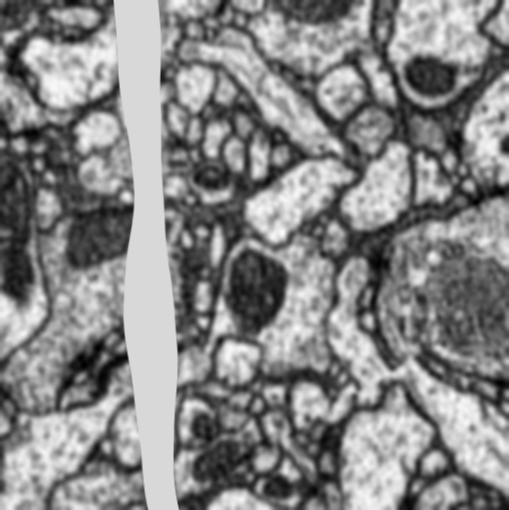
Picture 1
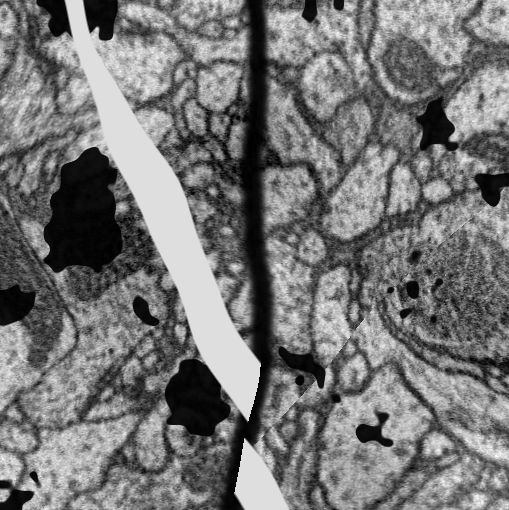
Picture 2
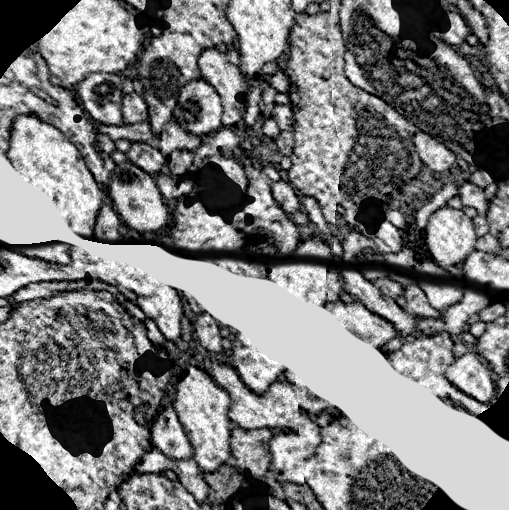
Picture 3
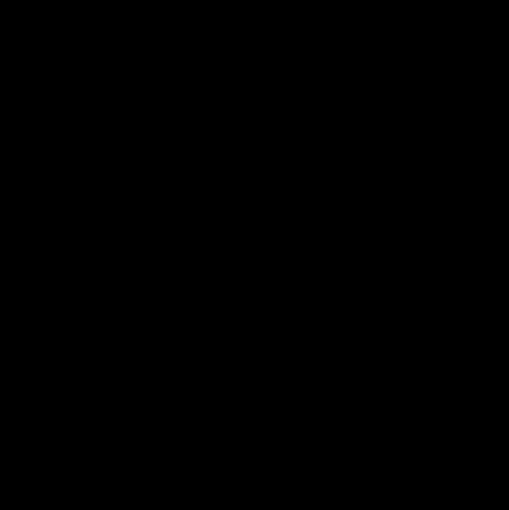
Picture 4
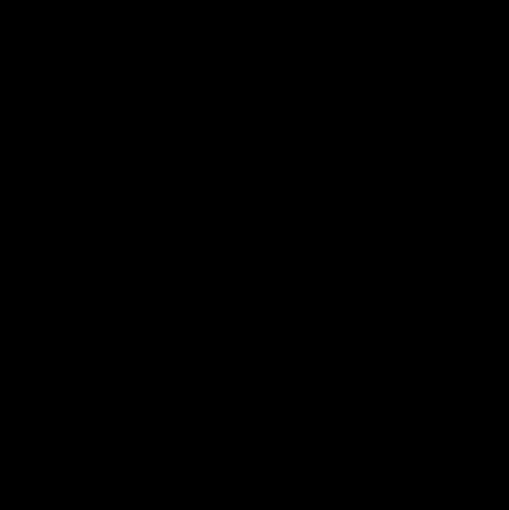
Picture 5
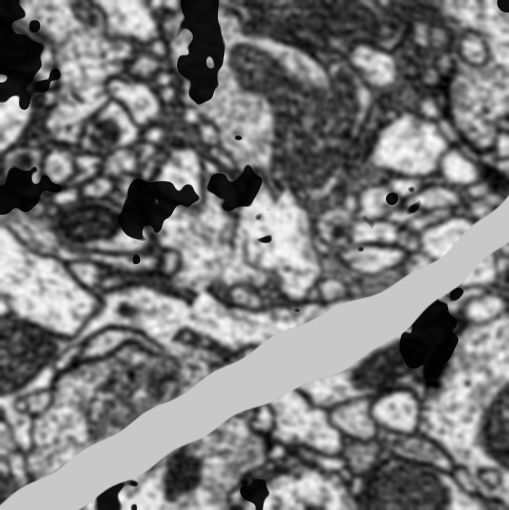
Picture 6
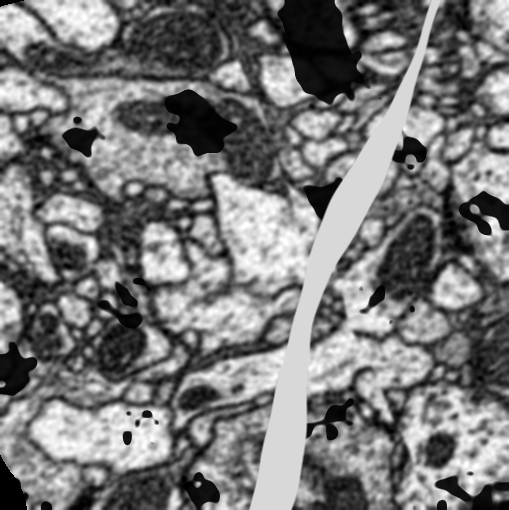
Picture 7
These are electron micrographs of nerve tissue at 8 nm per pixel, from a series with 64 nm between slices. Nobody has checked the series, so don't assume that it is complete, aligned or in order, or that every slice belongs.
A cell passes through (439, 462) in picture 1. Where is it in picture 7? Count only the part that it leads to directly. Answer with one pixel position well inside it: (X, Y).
(95, 477)

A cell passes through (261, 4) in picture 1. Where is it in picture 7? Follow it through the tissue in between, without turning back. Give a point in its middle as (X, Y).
(505, 136)

